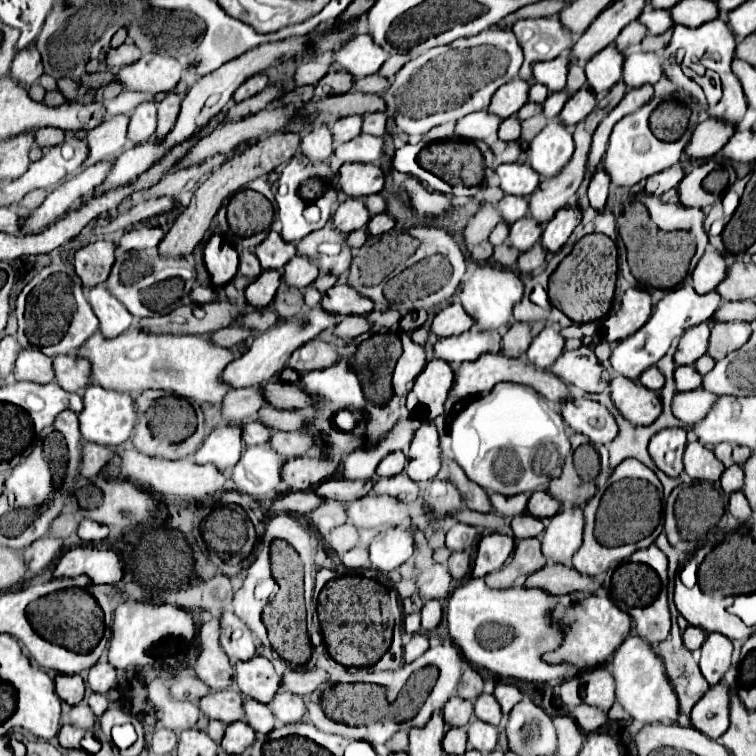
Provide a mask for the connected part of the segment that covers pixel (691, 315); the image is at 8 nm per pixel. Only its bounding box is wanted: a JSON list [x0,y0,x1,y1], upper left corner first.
[612,284,720,380]

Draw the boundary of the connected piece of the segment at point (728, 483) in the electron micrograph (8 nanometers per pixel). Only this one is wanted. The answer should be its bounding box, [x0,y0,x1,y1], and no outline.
[722,464,744,494]

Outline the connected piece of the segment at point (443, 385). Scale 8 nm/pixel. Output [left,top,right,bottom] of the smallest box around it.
[408,360,454,420]

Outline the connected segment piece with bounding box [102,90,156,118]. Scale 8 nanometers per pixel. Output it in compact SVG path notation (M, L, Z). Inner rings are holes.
M122 90L118 98L114 100L102 100L106 106L106 118L116 116L120 112L134 112L134 108L142 102L156 102L154 94L148 92L132 92L132 90Z

